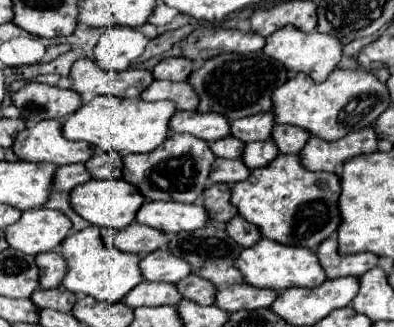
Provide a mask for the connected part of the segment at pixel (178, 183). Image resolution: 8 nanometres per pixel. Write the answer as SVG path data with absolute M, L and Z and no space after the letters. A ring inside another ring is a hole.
M171 134L153 152L123 156L123 180L133 184L145 200L175 200L193 204L207 188L213 160L215 156L203 140L189 134Z

